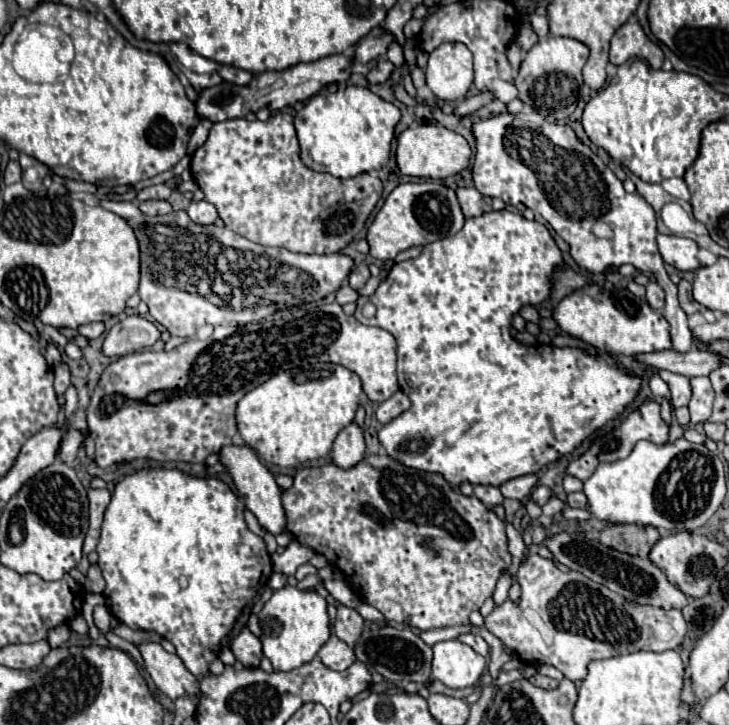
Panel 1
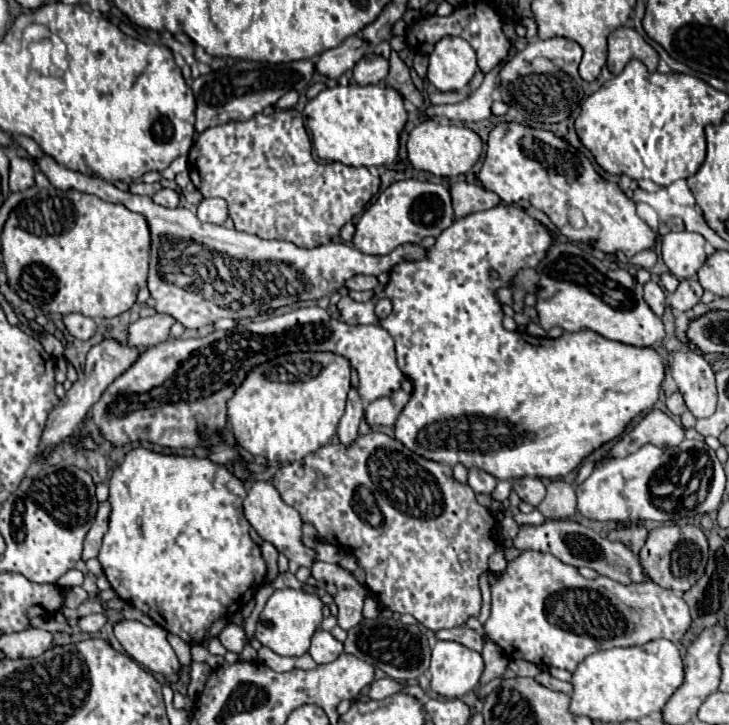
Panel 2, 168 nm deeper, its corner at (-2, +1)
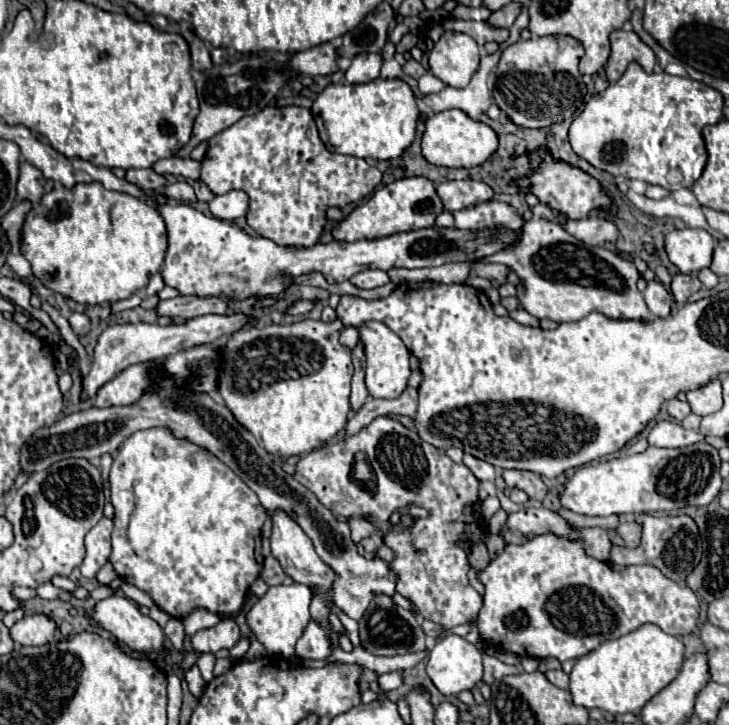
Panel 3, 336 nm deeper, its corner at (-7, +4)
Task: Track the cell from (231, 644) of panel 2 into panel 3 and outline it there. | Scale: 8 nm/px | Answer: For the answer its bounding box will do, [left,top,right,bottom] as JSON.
[191,619,241,653]

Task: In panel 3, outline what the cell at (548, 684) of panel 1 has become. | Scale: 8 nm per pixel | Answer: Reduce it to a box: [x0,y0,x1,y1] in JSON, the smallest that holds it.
[545,671,569,689]

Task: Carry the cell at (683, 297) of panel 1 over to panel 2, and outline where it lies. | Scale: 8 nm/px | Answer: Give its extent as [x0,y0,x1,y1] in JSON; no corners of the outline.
[670,278,702,310]

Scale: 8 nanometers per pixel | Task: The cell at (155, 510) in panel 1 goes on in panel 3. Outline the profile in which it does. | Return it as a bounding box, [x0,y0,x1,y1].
[109,427,267,619]

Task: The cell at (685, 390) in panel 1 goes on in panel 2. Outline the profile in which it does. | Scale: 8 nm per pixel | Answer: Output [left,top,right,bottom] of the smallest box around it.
[666,392,686,416]

